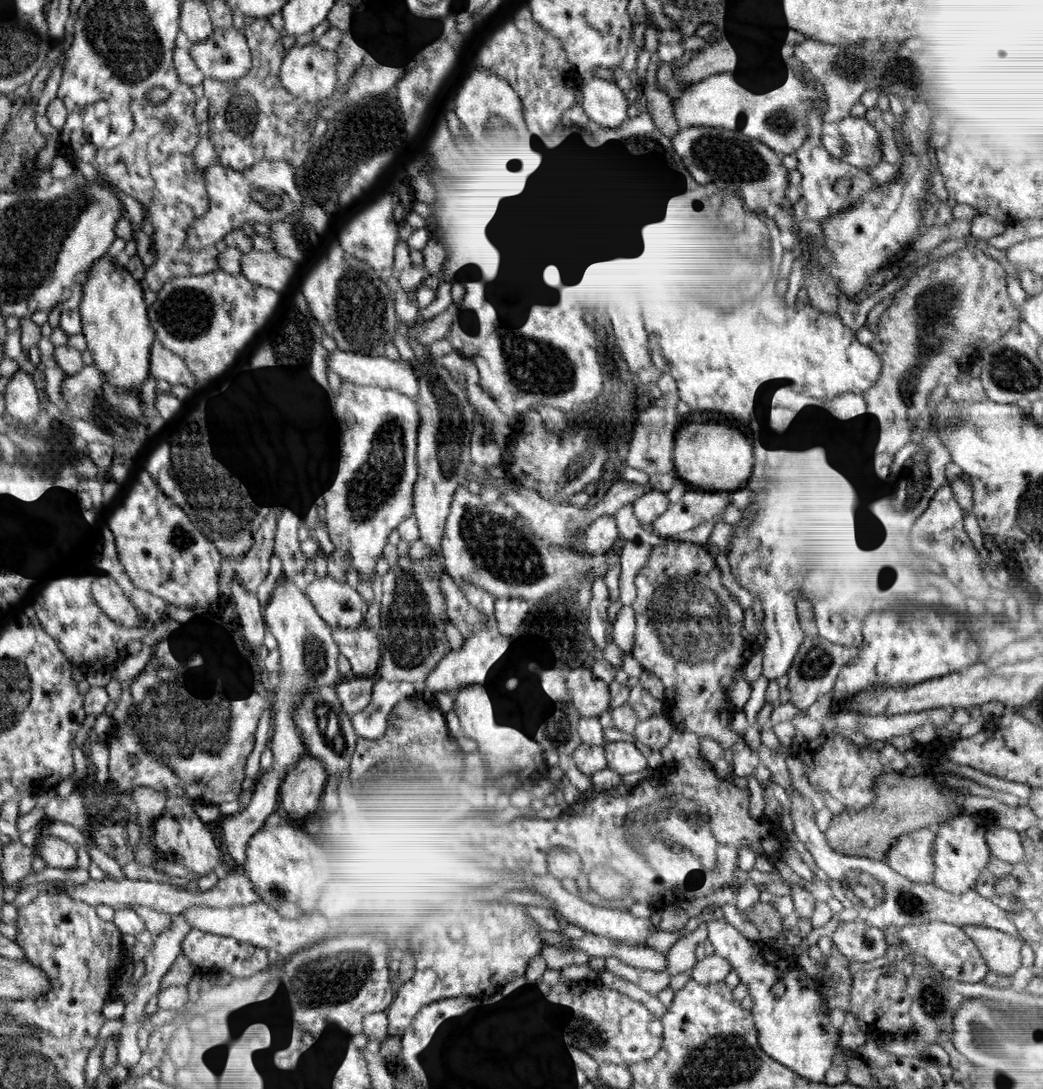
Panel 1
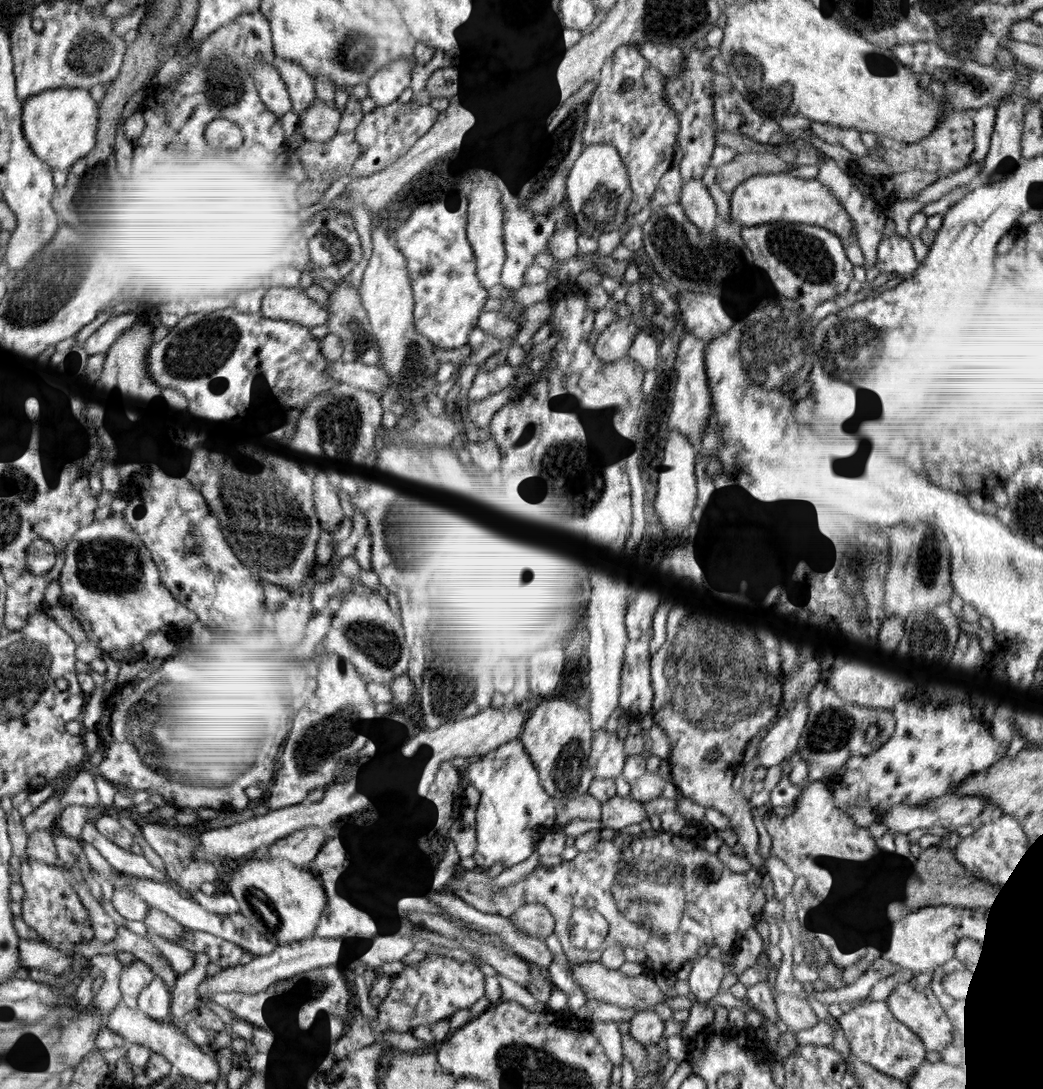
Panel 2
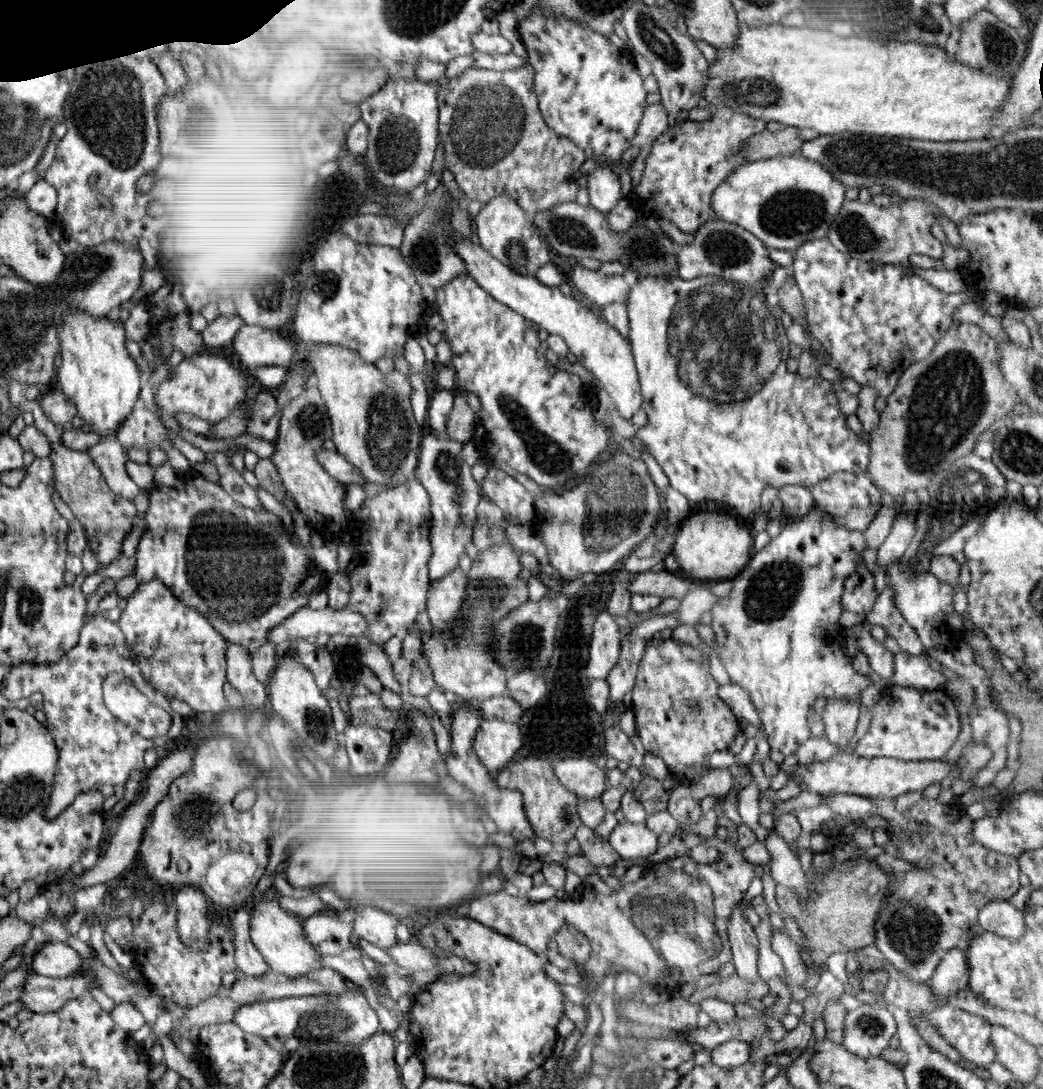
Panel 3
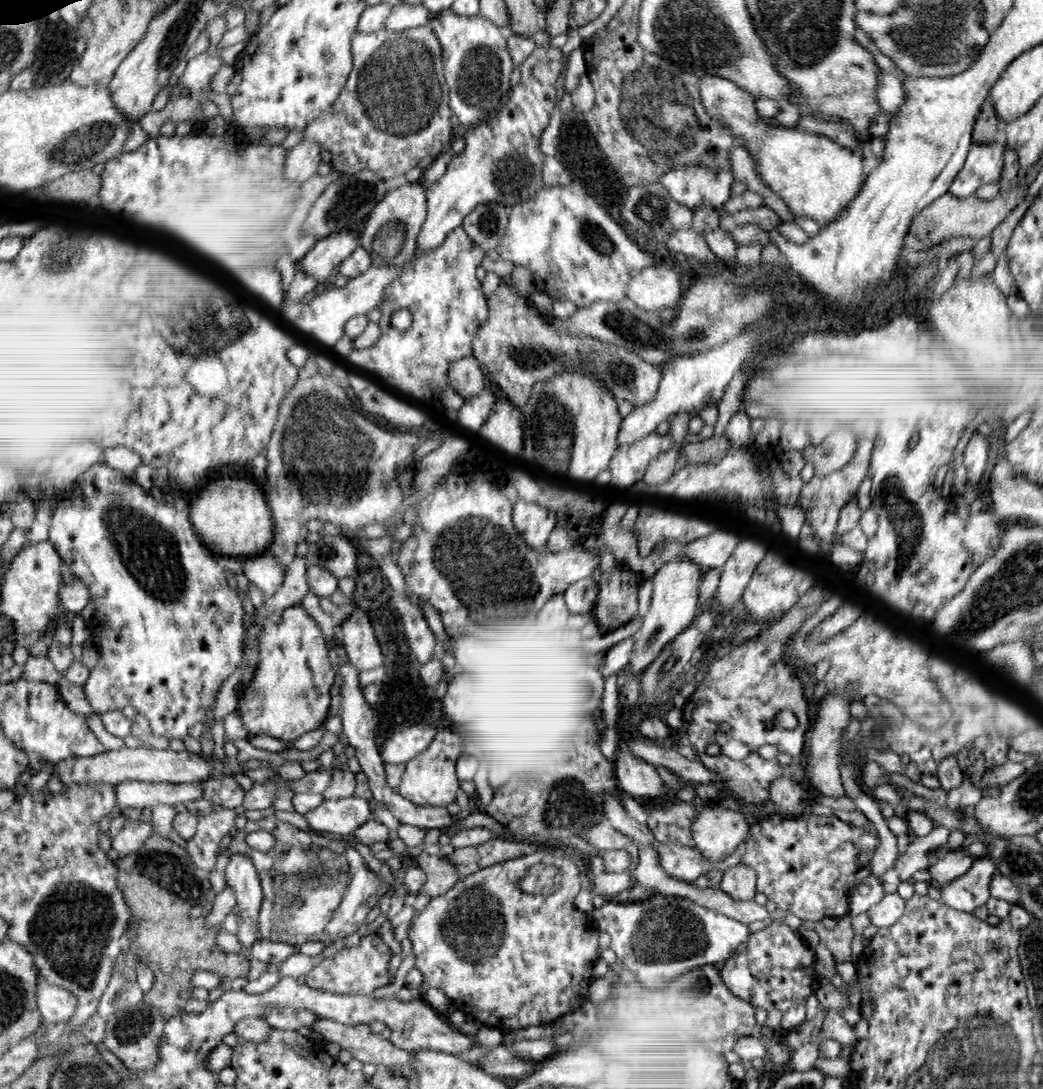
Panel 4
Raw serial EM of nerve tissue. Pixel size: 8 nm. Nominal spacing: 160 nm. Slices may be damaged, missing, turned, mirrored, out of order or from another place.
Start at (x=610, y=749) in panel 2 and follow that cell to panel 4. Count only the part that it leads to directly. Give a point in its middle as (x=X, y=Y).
(x=399, y=749)

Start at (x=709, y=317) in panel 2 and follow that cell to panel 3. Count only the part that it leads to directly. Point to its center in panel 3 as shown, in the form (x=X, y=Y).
(x=603, y=290)

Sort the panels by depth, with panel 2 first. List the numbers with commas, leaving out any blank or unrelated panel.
2, 1, 3, 4

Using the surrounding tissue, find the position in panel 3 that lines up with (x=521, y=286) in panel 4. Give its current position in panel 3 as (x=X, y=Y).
(x=403, y=331)

